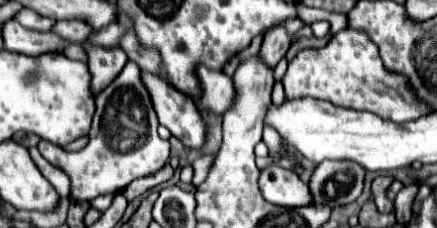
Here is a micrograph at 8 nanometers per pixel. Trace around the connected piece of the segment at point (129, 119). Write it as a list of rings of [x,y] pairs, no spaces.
[[[128,62],[124,70],[96,94],[96,114],[92,120],[90,142],[78,152],[64,152],[52,142],[40,140],[40,154],[60,170],[64,170],[72,180],[72,196],[76,200],[94,200],[102,194],[114,194],[124,190],[132,180],[156,174],[170,158],[170,144],[162,140],[156,132],[158,116],[142,82],[138,64]]]

